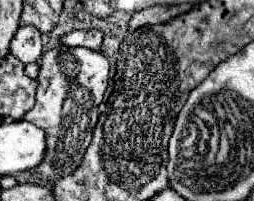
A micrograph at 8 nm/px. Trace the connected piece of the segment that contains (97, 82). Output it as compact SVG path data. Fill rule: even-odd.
M59 46L43 54L37 82L37 102L23 120L45 130L47 154L45 160L31 170L31 176L37 182L53 184L63 178L63 174L75 172L91 142L91 134L99 118L97 106L101 104L109 82L109 60L101 52L89 48Z

